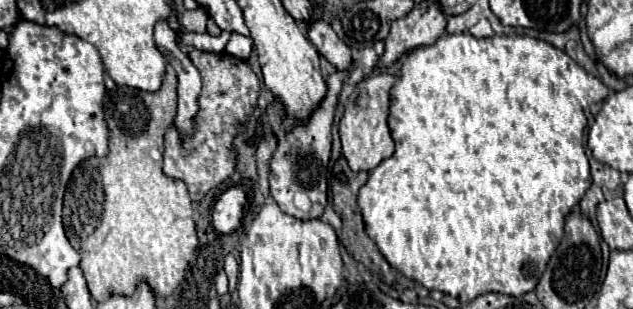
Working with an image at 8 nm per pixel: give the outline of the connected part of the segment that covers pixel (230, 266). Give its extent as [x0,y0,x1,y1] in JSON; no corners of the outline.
[225,253,239,291]

